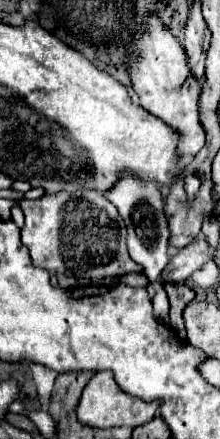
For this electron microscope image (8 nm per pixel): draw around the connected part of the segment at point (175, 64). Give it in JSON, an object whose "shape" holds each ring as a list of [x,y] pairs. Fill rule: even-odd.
{"shape":[[[156,16],[148,20],[148,32],[134,34],[134,50],[130,52],[130,76],[132,90],[140,100],[140,106],[154,114],[156,118],[170,124],[178,130],[178,156],[194,156],[204,146],[204,128],[198,120],[198,96],[200,84],[190,74],[190,68],[184,58],[184,48],[174,38]]]}

